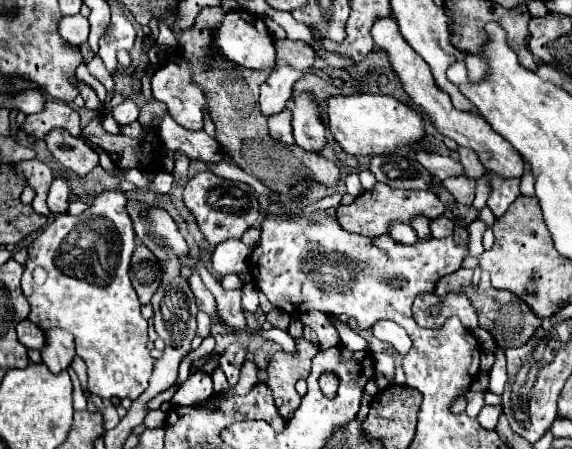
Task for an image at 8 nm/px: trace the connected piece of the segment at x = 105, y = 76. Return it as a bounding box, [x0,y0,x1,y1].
[87,55,113,91]

